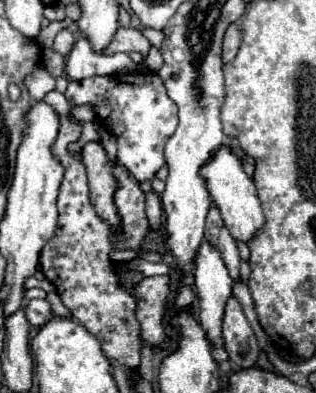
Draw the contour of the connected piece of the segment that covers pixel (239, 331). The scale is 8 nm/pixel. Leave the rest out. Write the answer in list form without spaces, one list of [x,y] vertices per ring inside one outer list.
[[[231,296],[225,304],[221,336],[223,336],[223,346],[229,354],[229,362],[235,370],[257,364],[257,356],[259,356],[257,336],[251,324],[247,322],[245,312],[235,296]]]

